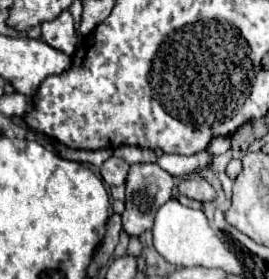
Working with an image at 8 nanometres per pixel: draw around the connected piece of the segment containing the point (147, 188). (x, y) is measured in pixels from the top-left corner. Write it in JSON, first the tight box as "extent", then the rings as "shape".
{"extent":[122,163,172,237],"shape":[[[156,163],[132,165],[126,179],[126,211],[122,231],[138,237],[152,227],[154,211],[172,199],[172,177]]]}

